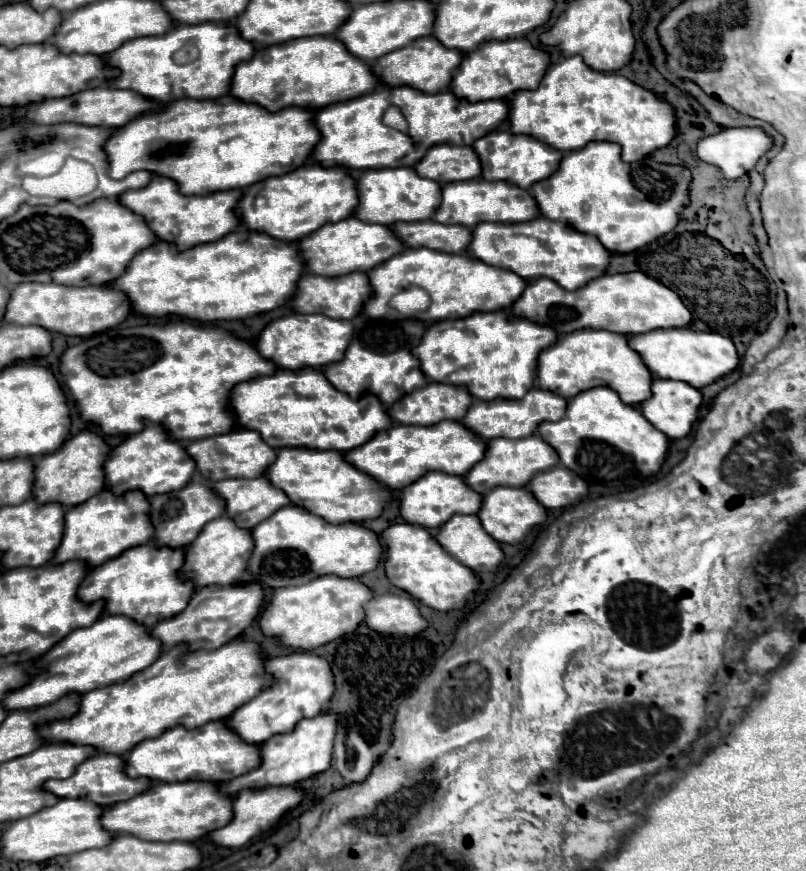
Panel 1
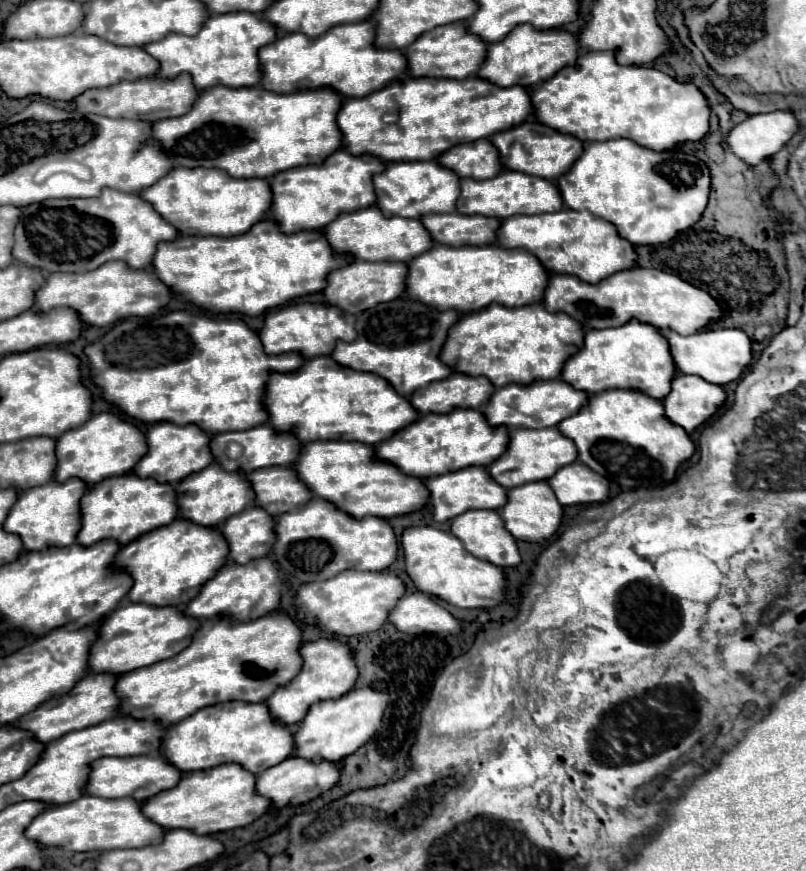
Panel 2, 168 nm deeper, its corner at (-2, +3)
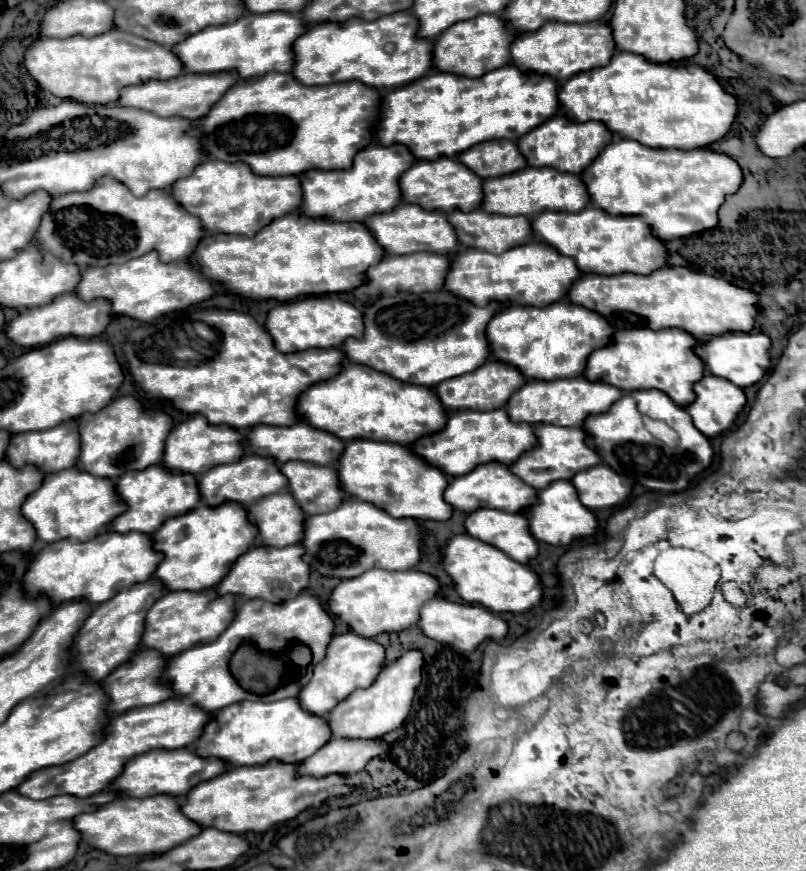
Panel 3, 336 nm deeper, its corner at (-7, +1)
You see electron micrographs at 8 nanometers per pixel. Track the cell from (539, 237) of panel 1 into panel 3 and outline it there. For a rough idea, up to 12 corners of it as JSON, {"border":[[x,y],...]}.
{"border":[[545,211],[533,231],[583,273],[649,275],[665,241],[641,215]]}

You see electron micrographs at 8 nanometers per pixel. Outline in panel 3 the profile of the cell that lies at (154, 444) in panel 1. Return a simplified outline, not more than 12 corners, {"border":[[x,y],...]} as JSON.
{"border":[[203,415],[179,423],[163,465],[201,475],[245,455],[243,433]]}

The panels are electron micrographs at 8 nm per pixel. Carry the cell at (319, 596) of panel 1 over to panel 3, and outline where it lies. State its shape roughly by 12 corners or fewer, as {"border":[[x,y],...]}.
{"border":[[423,571],[341,581],[333,615],[361,637],[403,631],[439,591]]}

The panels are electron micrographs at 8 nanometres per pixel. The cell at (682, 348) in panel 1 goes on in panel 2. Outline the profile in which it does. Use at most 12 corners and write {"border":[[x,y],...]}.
{"border":[[664,329],[678,373],[724,385],[752,361],[740,329]]}

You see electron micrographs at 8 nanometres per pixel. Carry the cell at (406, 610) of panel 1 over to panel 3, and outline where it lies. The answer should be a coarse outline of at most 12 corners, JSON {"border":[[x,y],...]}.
{"border":[[435,597],[419,627],[435,641],[473,651],[503,641],[509,625],[479,605]]}

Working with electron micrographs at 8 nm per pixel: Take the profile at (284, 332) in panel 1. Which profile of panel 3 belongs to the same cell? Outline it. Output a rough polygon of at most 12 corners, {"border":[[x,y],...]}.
{"border":[[331,297],[273,307],[281,353],[363,337],[363,313]]}

